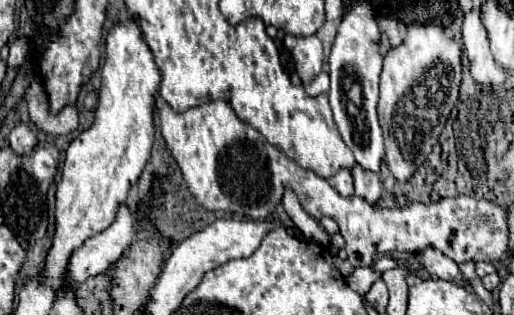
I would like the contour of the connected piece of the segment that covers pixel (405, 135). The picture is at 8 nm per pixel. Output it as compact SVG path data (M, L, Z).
M413 24L407 26L407 36L401 46L391 48L389 54L383 60L383 70L381 70L381 86L379 86L379 122L383 128L385 136L385 152L387 152L387 166L395 180L407 182L413 172L417 170L419 164L427 158L431 152L433 144L437 142L437 136L441 128L445 126L451 108L455 106L457 94L459 94L459 84L461 84L461 48L459 44L441 28L441 26L421 26Z

